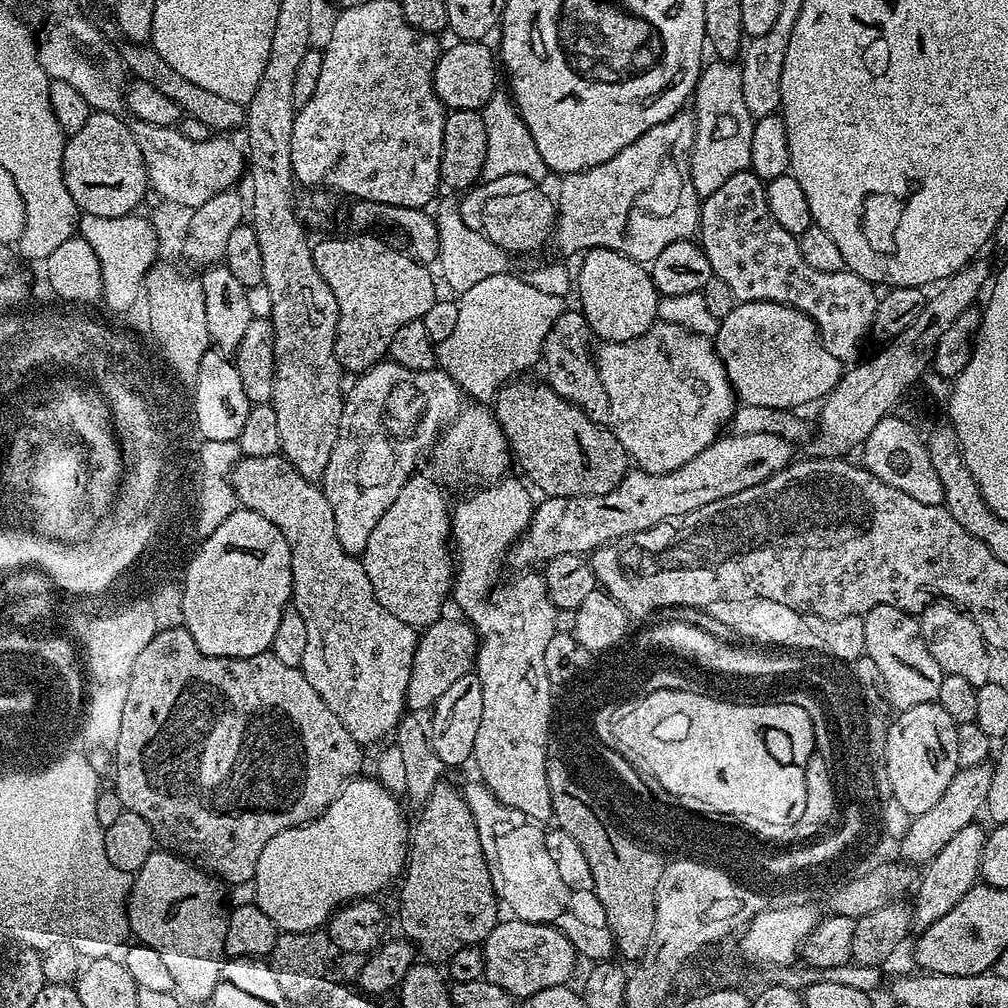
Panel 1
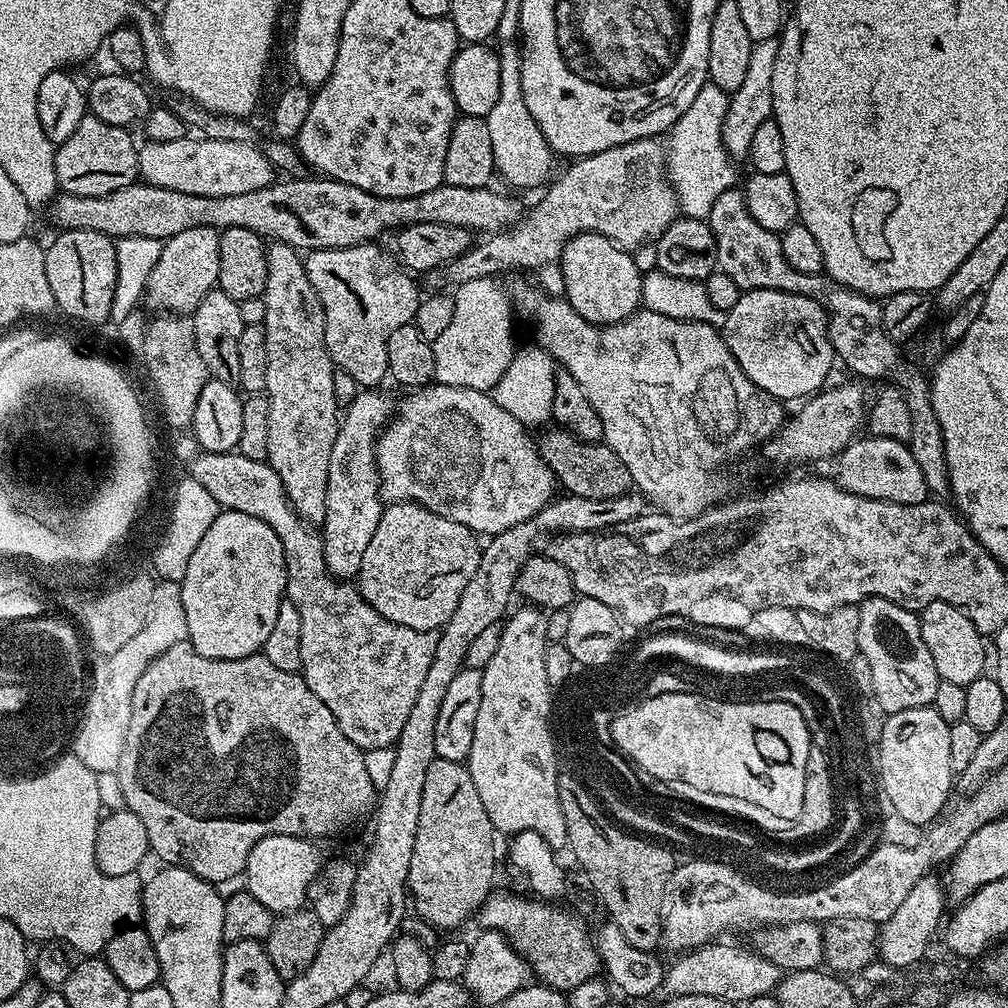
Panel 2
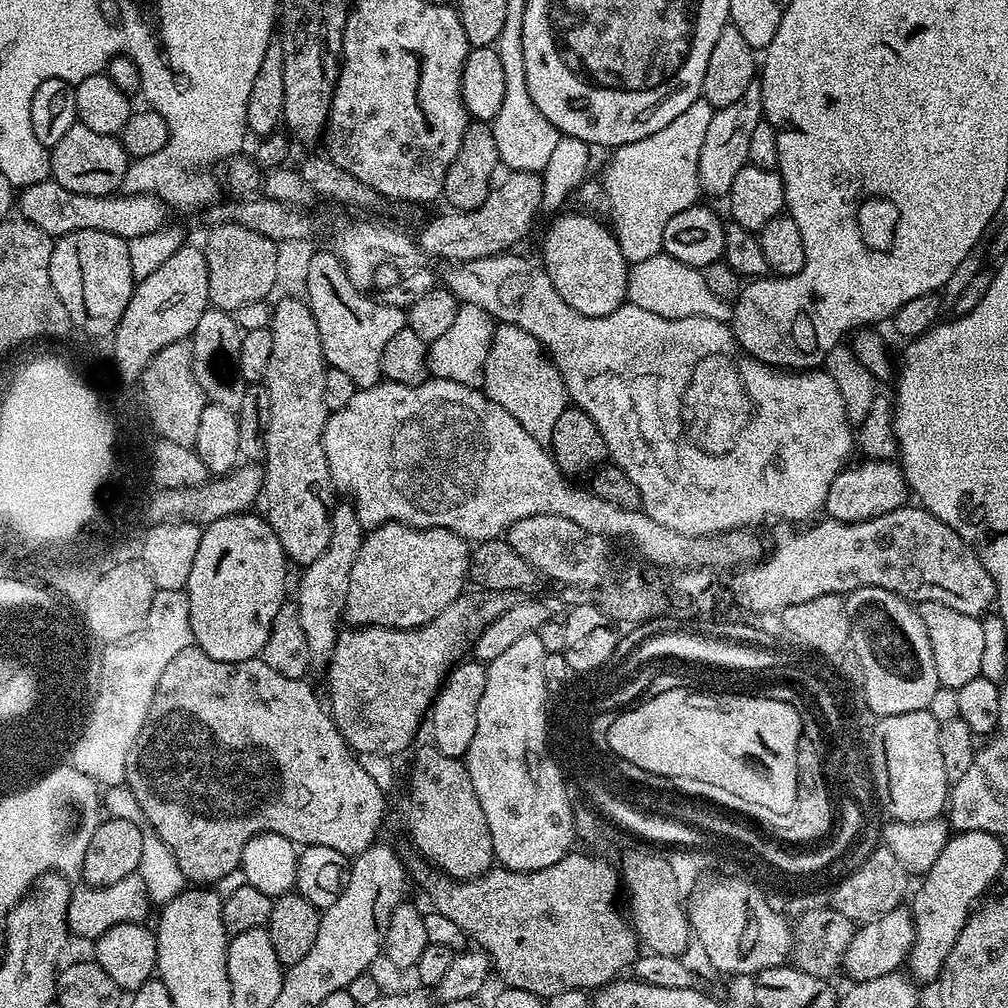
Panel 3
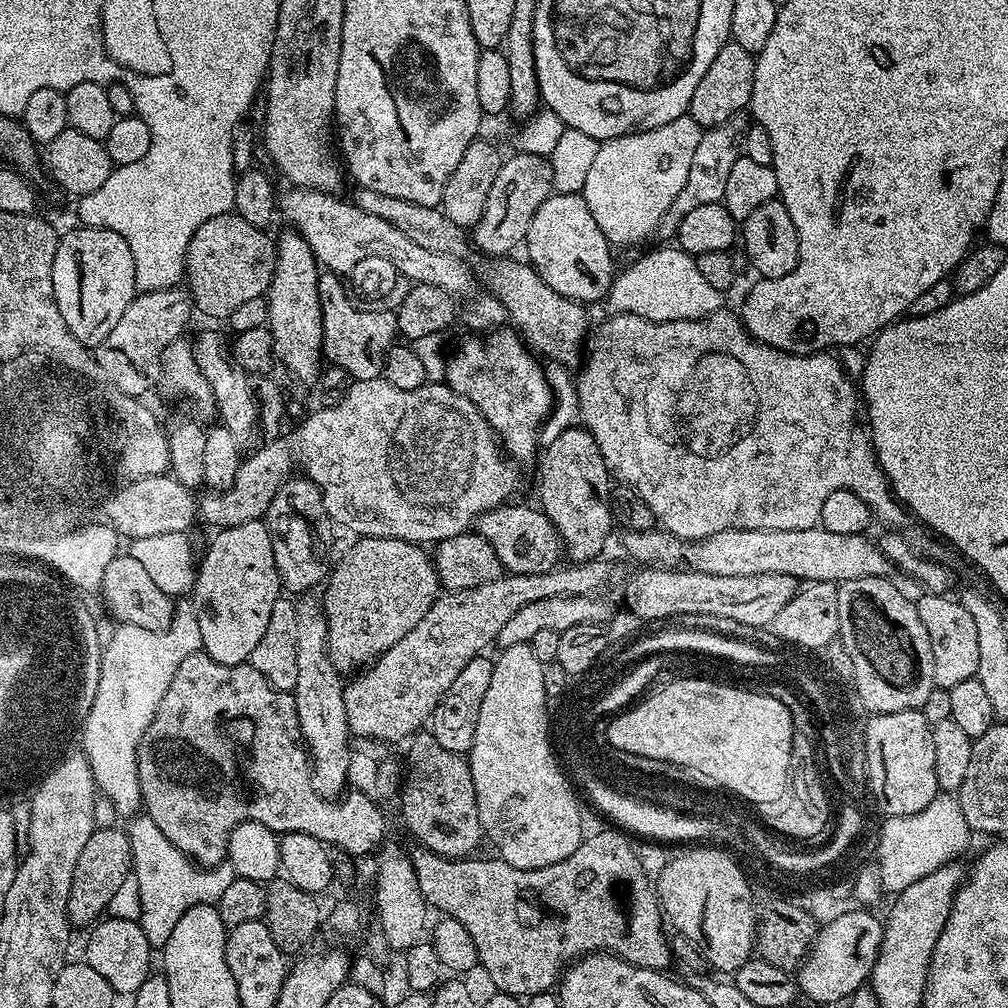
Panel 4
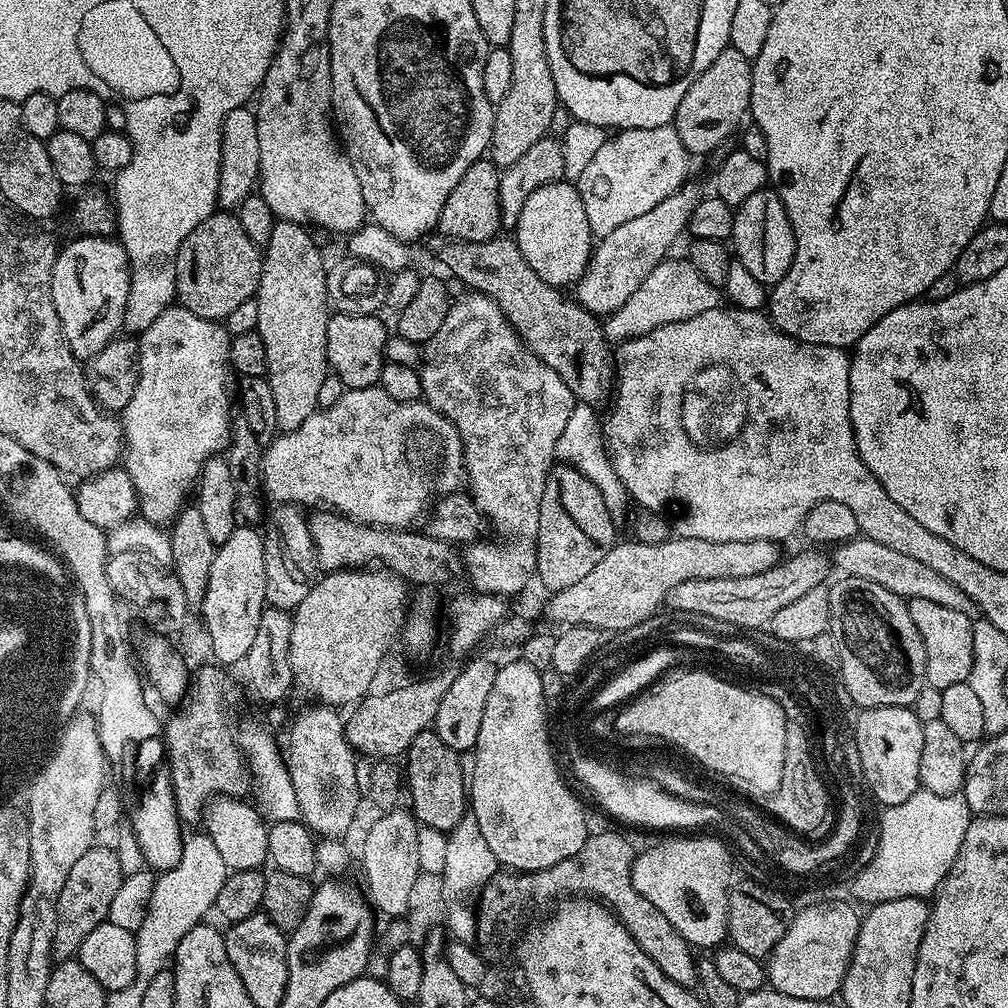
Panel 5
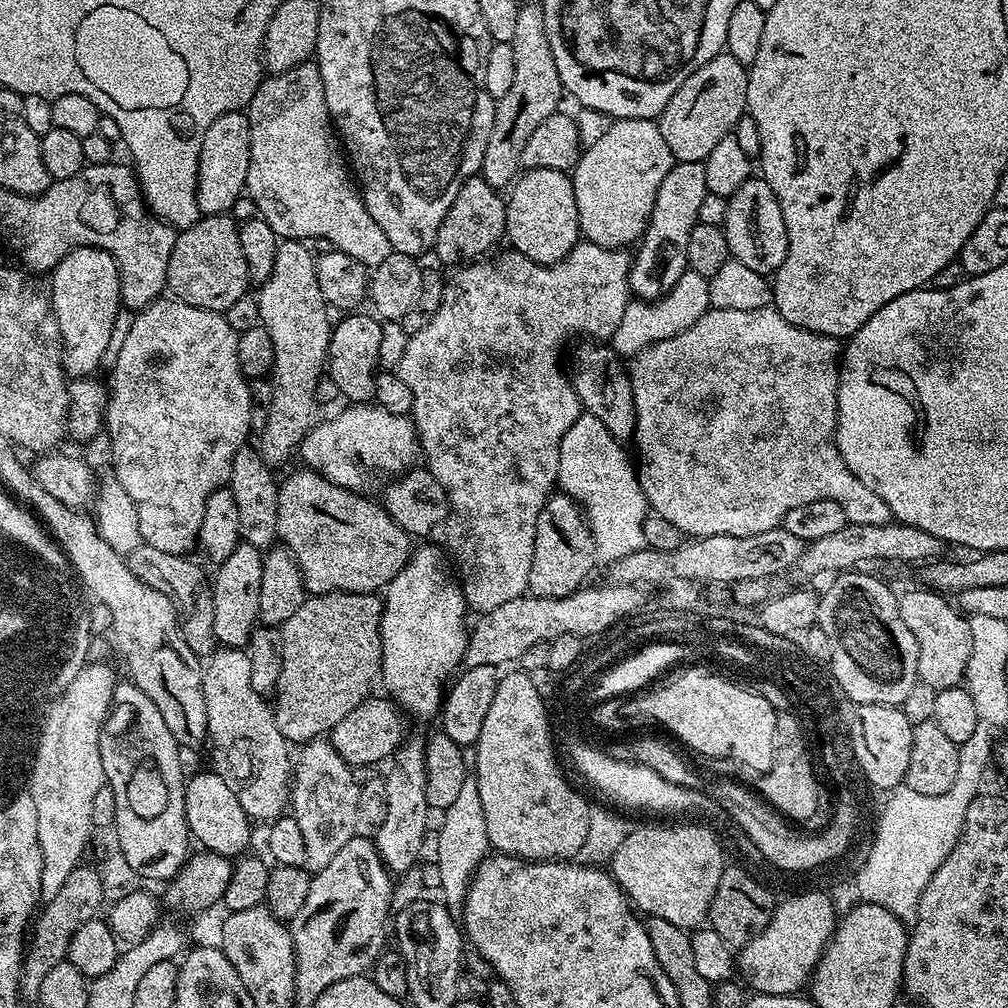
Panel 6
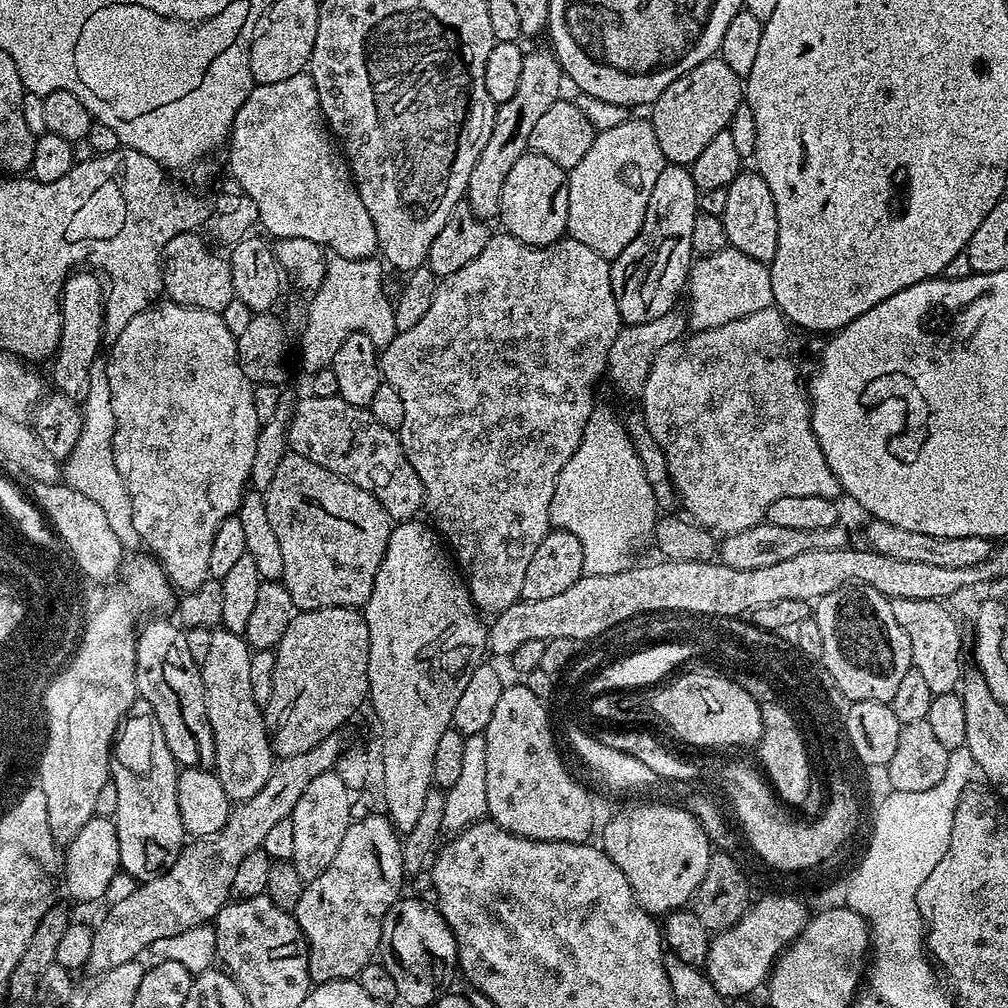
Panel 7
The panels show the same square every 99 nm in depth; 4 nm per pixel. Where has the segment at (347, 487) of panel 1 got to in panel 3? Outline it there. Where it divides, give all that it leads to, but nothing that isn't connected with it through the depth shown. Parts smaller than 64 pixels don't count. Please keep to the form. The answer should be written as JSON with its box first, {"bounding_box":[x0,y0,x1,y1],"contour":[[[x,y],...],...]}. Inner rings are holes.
{"bounding_box":[294,502,366,665],"contour":[[[344,502],[331,509],[332,529],[330,542],[322,554],[318,554],[315,562],[307,565],[300,576],[300,585],[296,588],[294,603],[298,610],[298,622],[302,624],[302,634],[306,636],[308,659],[313,665],[327,665],[328,655],[336,645],[336,637],[341,629],[344,616],[346,590],[350,584],[350,566],[354,566],[354,558],[358,558],[360,547],[366,532],[360,519],[356,517],[356,509],[351,503]]]}

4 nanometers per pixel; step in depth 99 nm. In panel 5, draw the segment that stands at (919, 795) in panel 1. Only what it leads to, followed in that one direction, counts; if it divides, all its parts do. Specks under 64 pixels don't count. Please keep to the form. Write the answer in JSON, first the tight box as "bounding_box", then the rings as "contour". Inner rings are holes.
{"bounding_box":[858,707,924,803],"contour":[[[911,707],[865,708],[859,713],[858,733],[864,765],[874,773],[885,801],[895,803],[909,793],[921,791],[919,767],[922,766],[924,725]]]}

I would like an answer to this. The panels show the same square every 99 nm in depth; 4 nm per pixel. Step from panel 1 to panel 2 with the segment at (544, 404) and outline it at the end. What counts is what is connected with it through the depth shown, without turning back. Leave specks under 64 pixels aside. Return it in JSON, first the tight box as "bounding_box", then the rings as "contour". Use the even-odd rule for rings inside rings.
{"bounding_box":[538,426,633,500],"contour":[[[559,426],[553,429],[553,432],[539,437],[538,447],[541,458],[550,466],[565,493],[595,500],[629,495],[633,487],[630,470],[626,470],[626,462],[622,462],[622,458],[618,458],[614,450],[610,450],[603,442],[591,444],[579,440],[574,433],[565,432]]]}

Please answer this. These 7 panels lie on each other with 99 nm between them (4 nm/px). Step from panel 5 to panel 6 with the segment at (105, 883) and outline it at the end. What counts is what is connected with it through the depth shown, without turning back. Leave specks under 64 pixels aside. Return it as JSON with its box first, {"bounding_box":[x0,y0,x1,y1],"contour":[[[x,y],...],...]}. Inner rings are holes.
{"bounding_box":[20,866,104,1003],"contour":[[[87,866],[75,868],[70,874],[70,878],[66,878],[62,890],[58,890],[58,894],[54,894],[54,898],[46,901],[43,905],[44,910],[42,908],[35,917],[34,929],[31,931],[20,970],[20,996],[23,1001],[26,999],[35,1003],[39,999],[42,978],[46,978],[50,966],[58,966],[58,962],[68,958],[70,938],[74,938],[74,934],[77,933],[78,926],[82,926],[82,922],[93,919],[99,913],[96,911],[99,910],[100,904],[104,903],[102,878],[99,871],[95,867],[87,868]]]}

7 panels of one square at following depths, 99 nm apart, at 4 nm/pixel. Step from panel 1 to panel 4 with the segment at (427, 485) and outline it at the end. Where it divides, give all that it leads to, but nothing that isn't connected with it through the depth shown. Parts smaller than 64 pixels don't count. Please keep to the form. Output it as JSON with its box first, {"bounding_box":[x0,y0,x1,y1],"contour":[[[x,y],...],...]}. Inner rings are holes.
{"bounding_box":[322,536,442,674],"contour":[[[362,536],[355,542],[352,552],[327,573],[322,591],[330,662],[341,674],[363,669],[390,650],[394,642],[406,638],[442,595],[433,557],[427,556],[421,545],[373,536]]]}

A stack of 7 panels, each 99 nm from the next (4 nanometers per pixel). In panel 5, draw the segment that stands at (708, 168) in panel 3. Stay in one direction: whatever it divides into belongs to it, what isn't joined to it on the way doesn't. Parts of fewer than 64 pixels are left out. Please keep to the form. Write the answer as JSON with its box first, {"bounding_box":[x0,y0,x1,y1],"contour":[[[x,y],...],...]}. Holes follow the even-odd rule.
{"bounding_box":[574,186,702,318],"contour":[[[691,186],[679,188],[674,194],[662,198],[654,210],[646,210],[646,214],[638,214],[638,218],[630,218],[630,222],[622,222],[618,230],[610,230],[610,234],[599,237],[592,249],[592,257],[584,273],[574,285],[574,299],[587,312],[597,318],[607,318],[642,282],[646,274],[654,270],[669,255],[668,248],[676,244],[676,239],[685,235],[690,214],[694,214],[694,206],[702,199]]]}

